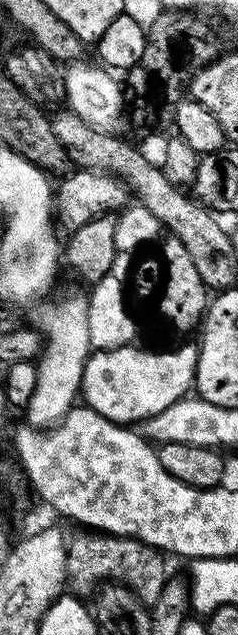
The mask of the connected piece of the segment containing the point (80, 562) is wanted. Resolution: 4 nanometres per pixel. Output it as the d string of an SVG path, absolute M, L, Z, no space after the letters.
M81 532L67 546L67 582L71 590L73 586L72 593L77 596L88 595L94 587L106 580L120 582L133 591L138 601L152 604L167 583L165 561L167 558L164 553L137 538L114 537L104 532Z

